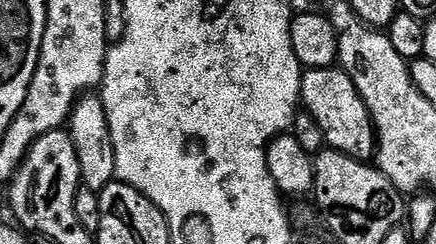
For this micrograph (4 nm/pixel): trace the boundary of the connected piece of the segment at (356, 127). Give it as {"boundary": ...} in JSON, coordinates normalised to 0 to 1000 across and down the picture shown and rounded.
{"boundary":[[[780,270],[761,279],[711,279],[690,316],[690,406],[697,455],[722,484],[741,541],[748,594],[766,623],[791,623],[800,639],[839,664],[860,639],[860,545],[856,488],[846,475],[814,336]]]}

